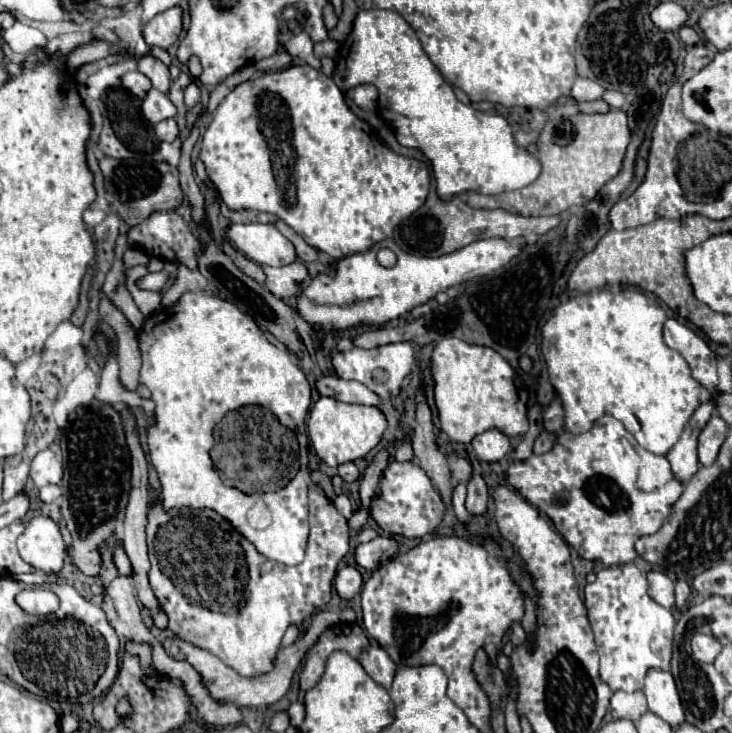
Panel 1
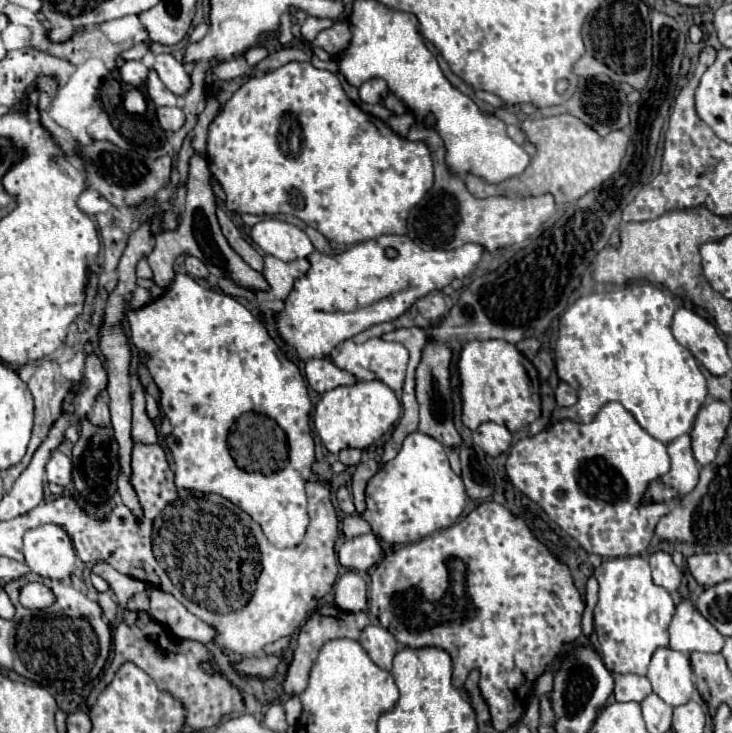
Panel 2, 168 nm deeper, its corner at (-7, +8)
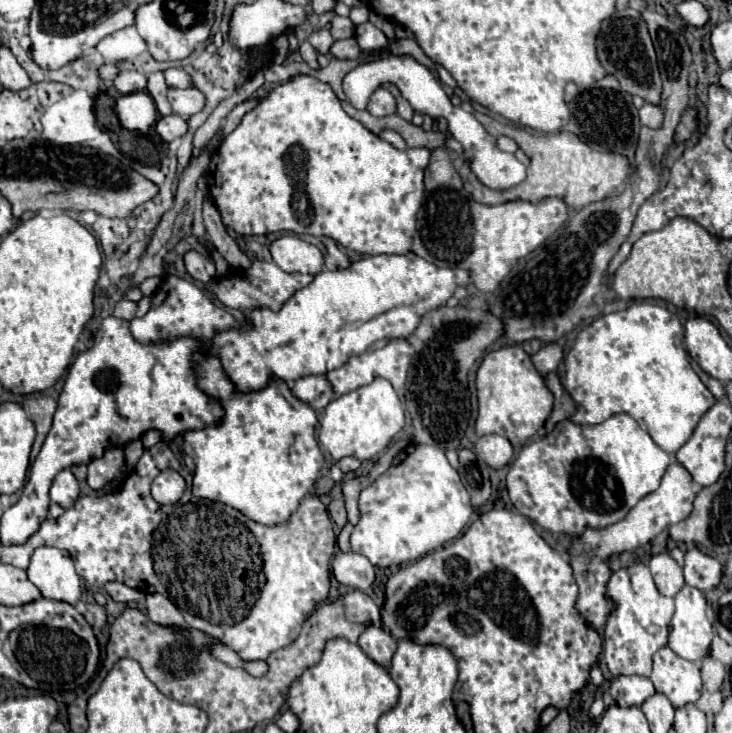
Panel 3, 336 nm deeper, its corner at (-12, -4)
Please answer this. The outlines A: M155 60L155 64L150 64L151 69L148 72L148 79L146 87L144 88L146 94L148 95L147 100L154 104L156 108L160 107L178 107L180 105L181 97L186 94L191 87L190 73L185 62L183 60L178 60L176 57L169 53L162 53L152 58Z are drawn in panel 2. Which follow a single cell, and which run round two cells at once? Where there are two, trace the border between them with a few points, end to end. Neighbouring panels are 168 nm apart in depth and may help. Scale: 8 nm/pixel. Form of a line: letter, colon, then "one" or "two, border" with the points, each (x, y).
A: two, border (151, 67), (160, 81), (180, 98)

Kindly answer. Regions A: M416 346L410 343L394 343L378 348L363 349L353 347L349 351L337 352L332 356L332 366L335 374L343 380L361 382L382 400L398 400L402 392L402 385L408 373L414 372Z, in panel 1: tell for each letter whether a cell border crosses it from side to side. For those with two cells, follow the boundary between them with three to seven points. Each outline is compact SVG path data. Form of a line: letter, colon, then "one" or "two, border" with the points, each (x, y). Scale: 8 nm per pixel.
A: one

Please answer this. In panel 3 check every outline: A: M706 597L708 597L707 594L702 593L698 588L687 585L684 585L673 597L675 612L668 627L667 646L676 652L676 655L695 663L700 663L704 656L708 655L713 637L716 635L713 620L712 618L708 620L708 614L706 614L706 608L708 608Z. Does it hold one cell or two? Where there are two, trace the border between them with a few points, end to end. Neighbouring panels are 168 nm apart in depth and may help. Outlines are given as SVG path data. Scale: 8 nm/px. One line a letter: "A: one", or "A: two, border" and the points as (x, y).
A: one

